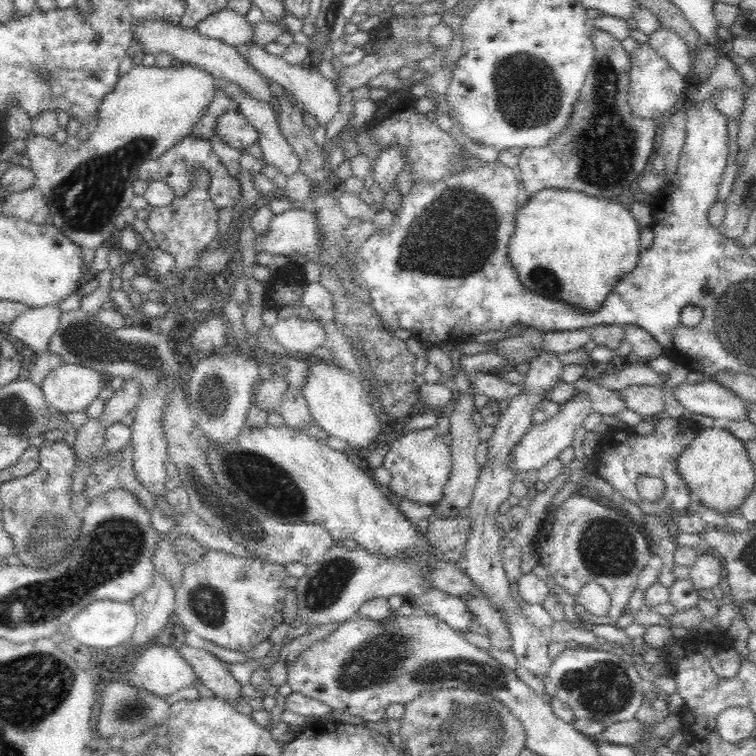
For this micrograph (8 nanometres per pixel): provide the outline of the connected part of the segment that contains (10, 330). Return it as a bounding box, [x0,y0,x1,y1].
[4,306,64,355]

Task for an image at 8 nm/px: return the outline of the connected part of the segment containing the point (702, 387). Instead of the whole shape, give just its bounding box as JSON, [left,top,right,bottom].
[673,380,751,427]

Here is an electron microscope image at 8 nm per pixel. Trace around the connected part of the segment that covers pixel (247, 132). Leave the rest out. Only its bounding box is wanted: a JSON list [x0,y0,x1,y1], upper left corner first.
[215,104,258,152]

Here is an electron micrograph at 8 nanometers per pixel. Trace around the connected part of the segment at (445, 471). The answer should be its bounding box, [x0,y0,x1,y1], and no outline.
[382,425,451,506]

